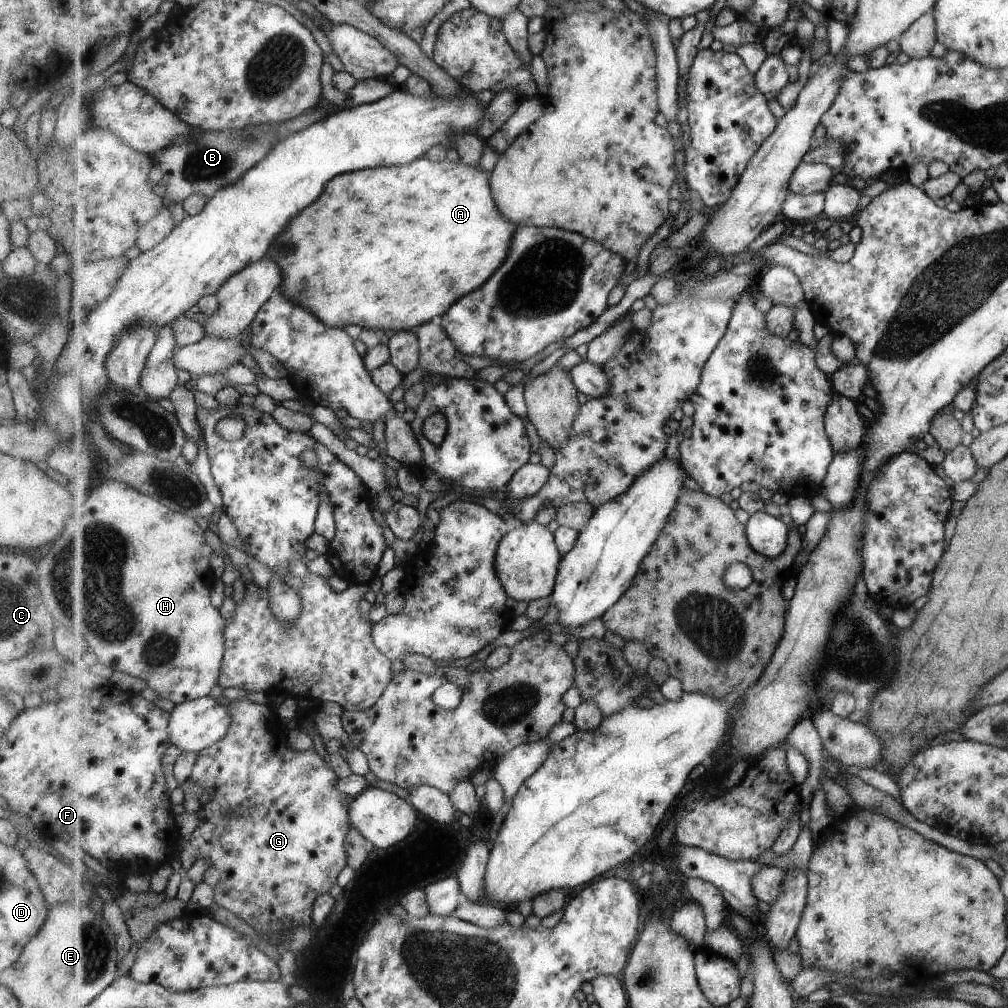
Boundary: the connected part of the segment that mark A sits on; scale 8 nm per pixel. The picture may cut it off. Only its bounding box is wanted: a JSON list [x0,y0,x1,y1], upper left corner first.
[266,156,519,333]

